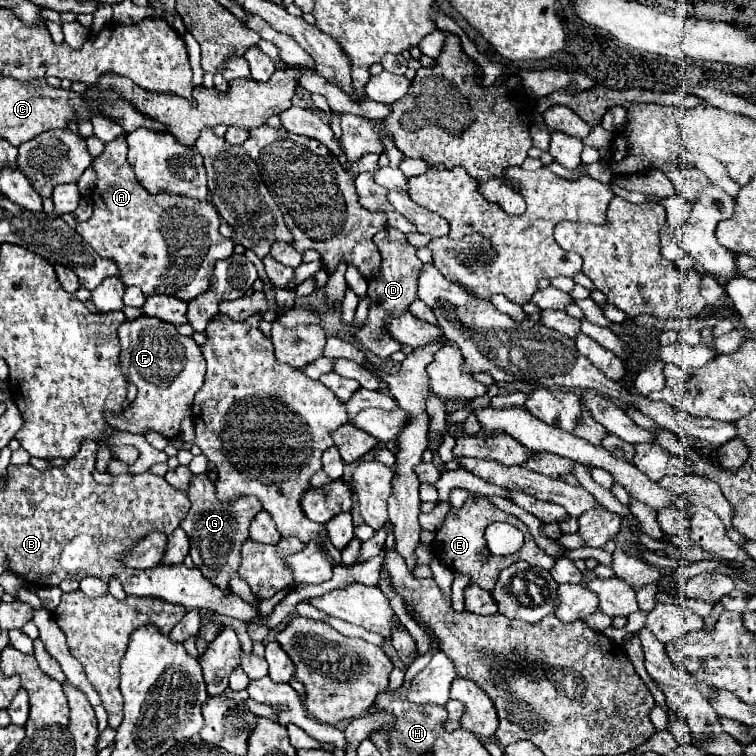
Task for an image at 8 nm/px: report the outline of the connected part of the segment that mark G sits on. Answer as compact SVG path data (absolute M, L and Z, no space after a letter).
M207 473L193 475L187 497L191 501L191 509L181 523L181 529L185 529L191 543L189 555L195 567L209 581L213 581L221 589L229 589L229 579L241 563L241 545L249 539L249 523L253 521L253 515L257 515L263 507L259 499L251 495L239 495L229 503L221 503L215 495L215 483L209 479Z

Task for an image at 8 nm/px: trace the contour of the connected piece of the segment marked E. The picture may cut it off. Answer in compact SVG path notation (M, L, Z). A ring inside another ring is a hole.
M473 495L473 497L469 497L469 499L463 503L461 509L457 509L457 511L451 509L451 511L447 513L445 523L443 523L441 529L435 533L435 541L433 541L433 545L431 545L431 551L433 551L433 555L435 555L441 563L445 563L447 567L451 567L455 573L469 575L469 577L471 577L471 583L479 585L479 587L485 589L485 591L491 591L491 589L495 587L497 575L499 575L505 567L509 567L511 563L515 563L515 561L519 561L519 559L525 559L525 561L531 563L533 567L541 567L541 569L551 569L551 567L555 565L555 559L553 559L551 555L547 555L543 549L537 547L533 535L529 533L529 529L527 529L527 525L525 525L523 521L519 521L519 519L513 517L513 515L503 513L501 509L497 509L495 505L491 505L483 495ZM493 521L505 521L505 523L515 525L519 531L523 531L523 535L525 535L525 545L523 545L517 553L513 553L513 555L509 555L509 557L495 557L495 555L491 555L489 549L485 547L483 533L485 533L487 525L493 523Z

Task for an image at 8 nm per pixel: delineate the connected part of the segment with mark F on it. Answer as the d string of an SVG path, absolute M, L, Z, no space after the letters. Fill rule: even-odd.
M147 315L121 323L119 341L123 375L129 383L137 385L139 393L131 407L121 413L108 411L105 420L111 427L127 433L145 435L147 431L157 431L165 439L177 437L181 421L191 417L193 397L205 379L205 359L199 345L191 337L179 335L173 325Z

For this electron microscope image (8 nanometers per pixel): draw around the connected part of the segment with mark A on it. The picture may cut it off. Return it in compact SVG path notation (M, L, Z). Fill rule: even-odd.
M125 135L105 143L105 151L93 161L93 171L97 173L93 215L77 225L77 233L95 253L117 263L123 285L137 285L145 295L177 295L185 303L205 293L215 263L231 257L235 247L231 239L219 233L221 217L217 209L193 197L169 195L167 191L151 195L145 191L127 161Z

